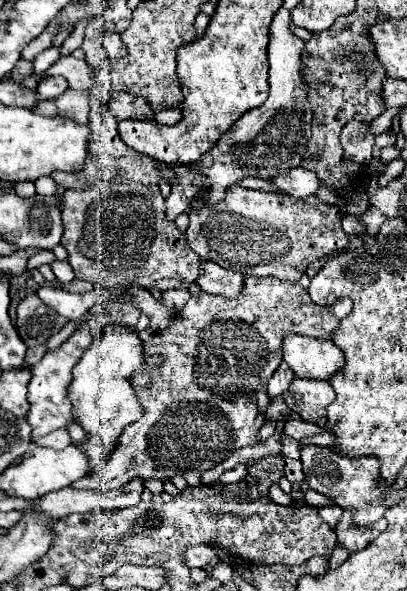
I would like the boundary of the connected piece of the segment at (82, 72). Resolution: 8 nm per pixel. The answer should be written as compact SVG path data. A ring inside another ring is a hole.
M61 56L47 72L45 76L65 76L71 88L77 90L89 90L93 88L93 68L87 66L87 60L77 60L75 56Z

